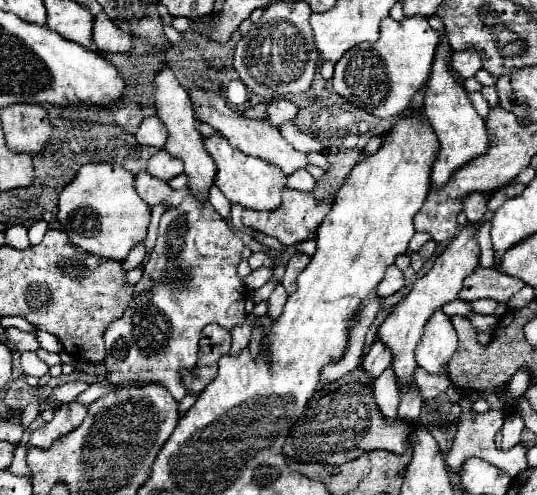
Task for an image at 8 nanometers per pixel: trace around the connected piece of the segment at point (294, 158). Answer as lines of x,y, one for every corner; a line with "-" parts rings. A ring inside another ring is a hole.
193,89
189,93
191,101
193,101
193,109
195,109
195,117
207,125
211,125
213,129
217,129
223,137
227,137
227,141
237,147
239,151
243,151
245,155
253,155
253,157
261,157
263,161
269,161
273,165
277,165
285,175
295,173
297,169
307,167
307,155
295,151
279,133
277,127
271,127
267,121
259,119
245,119
241,113
233,111
225,99
219,93
211,93
211,91
201,91
201,89

